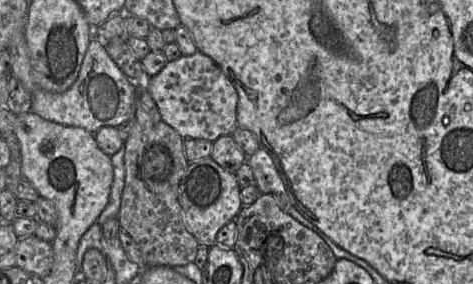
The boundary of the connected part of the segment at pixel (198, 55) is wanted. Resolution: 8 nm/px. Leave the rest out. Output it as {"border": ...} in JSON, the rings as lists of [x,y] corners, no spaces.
{"border":[[[199,50],[168,61],[159,73],[148,77],[146,89],[156,102],[162,120],[183,139],[214,142],[221,136],[232,135],[237,127],[237,90],[219,65]]]}

